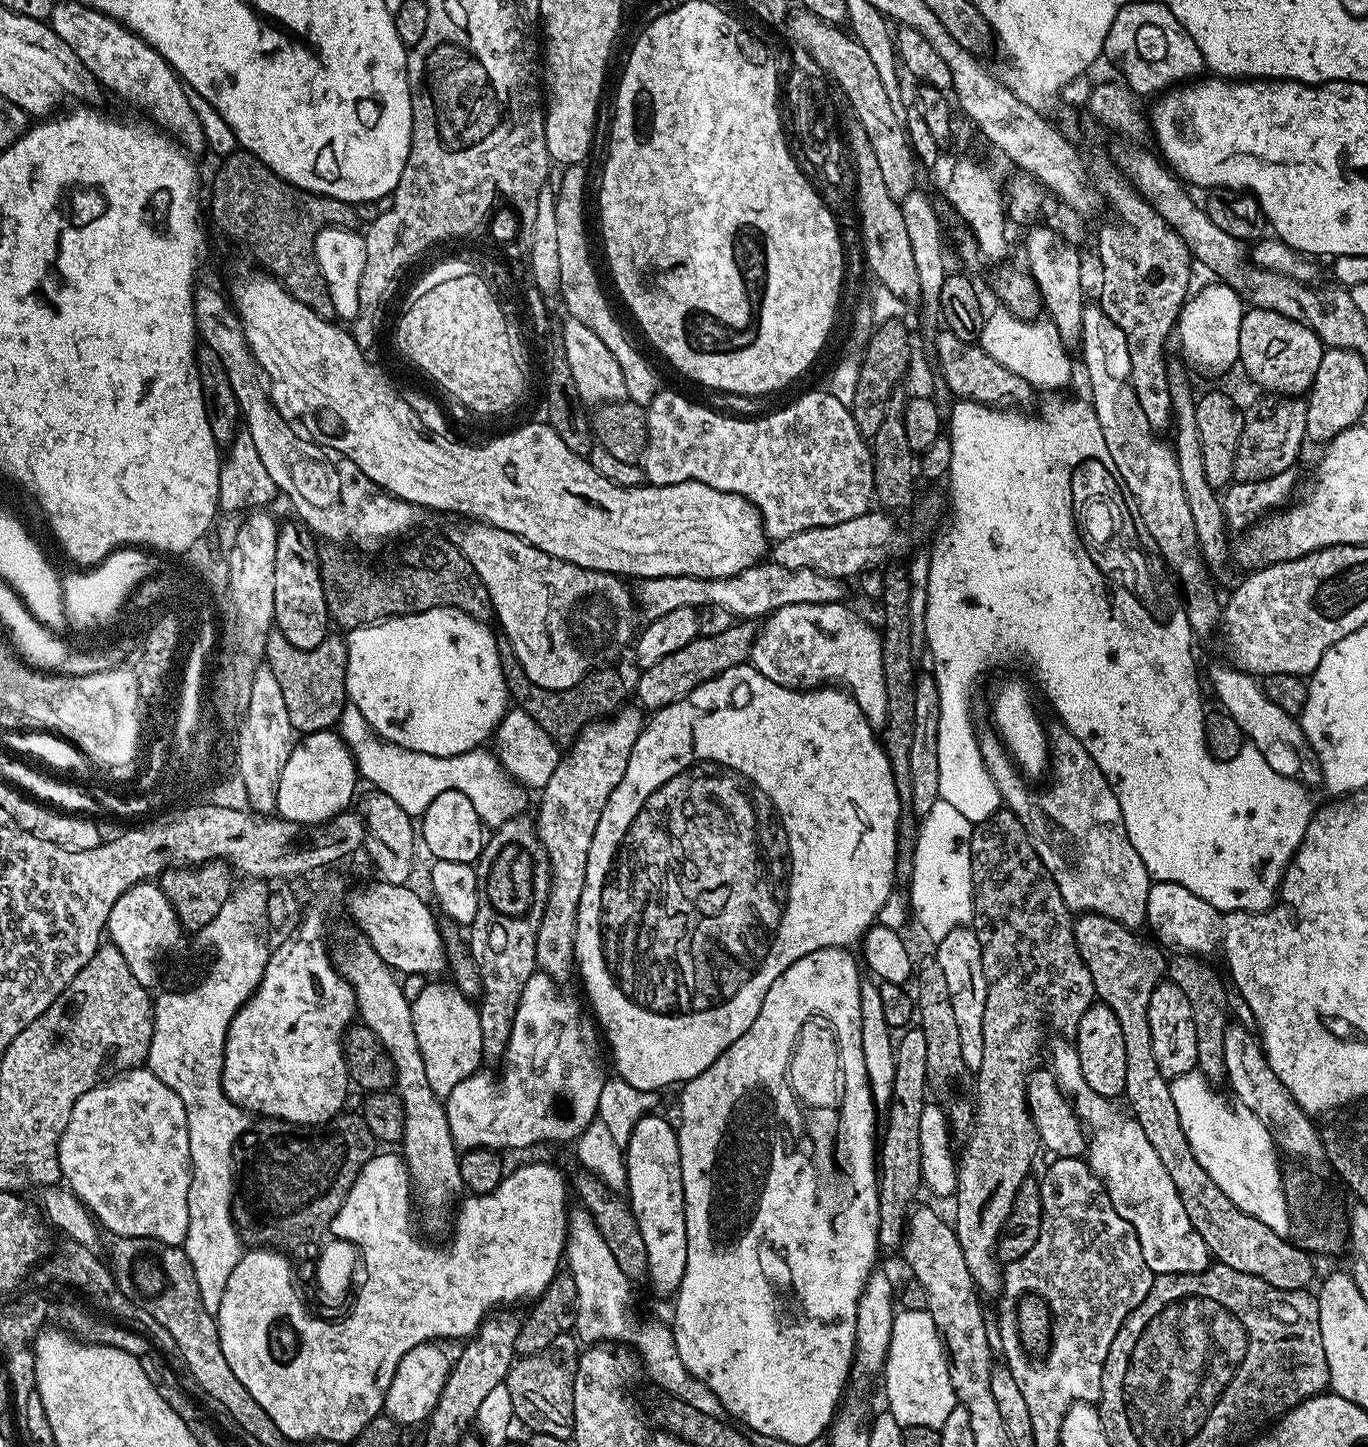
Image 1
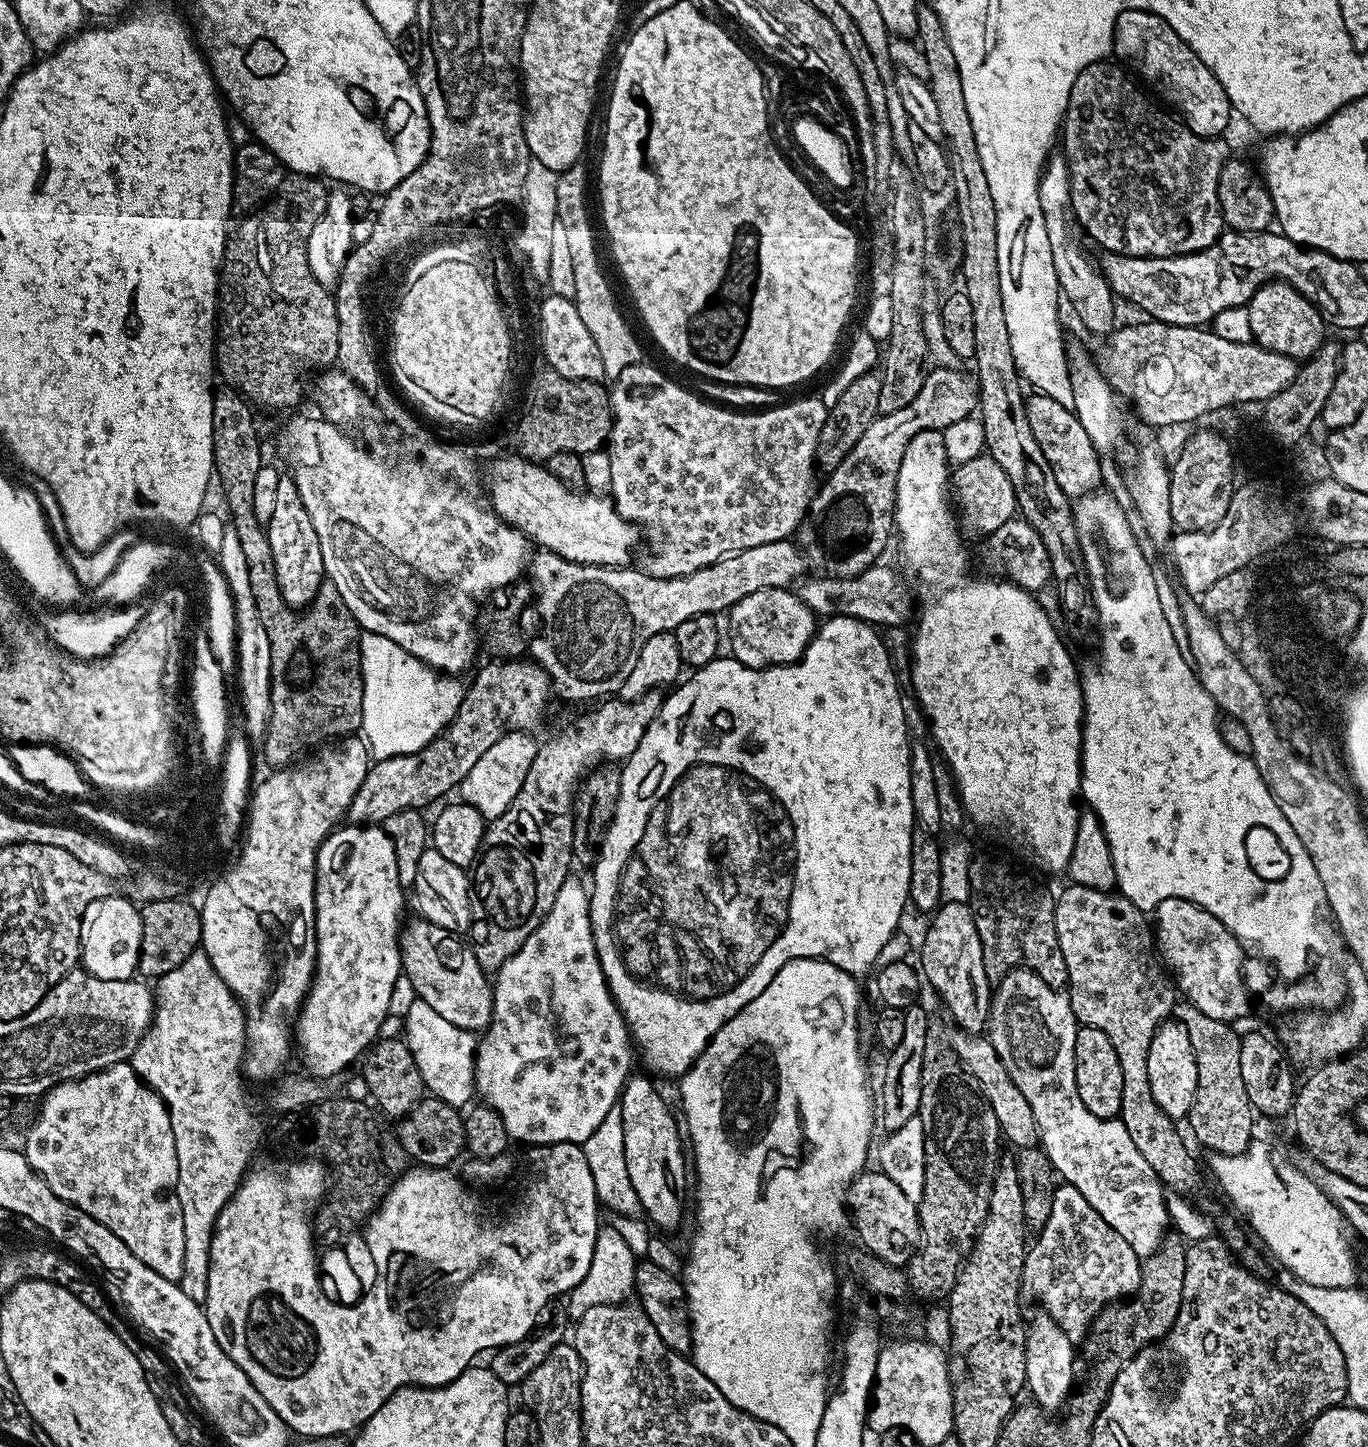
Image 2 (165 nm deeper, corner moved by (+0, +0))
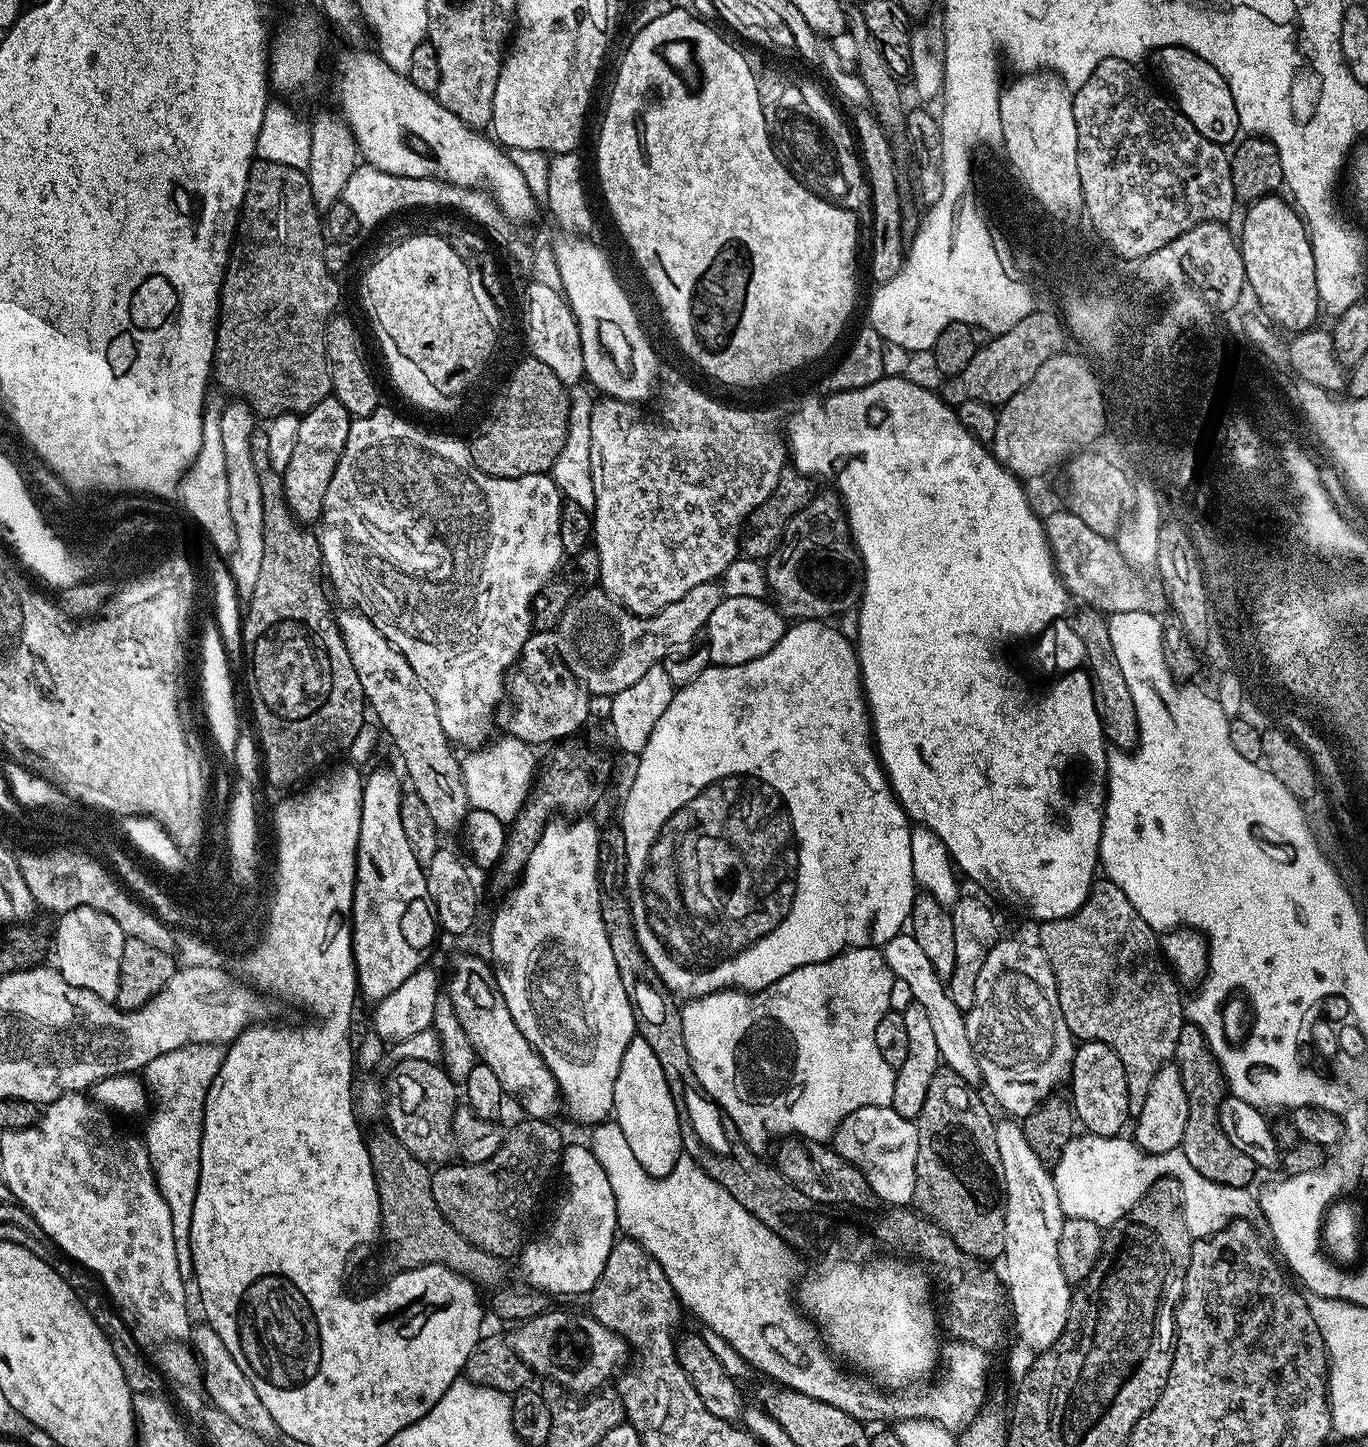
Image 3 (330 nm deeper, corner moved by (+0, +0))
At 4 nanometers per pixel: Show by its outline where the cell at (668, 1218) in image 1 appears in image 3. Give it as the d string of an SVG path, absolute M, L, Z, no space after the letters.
M639 1034L632 1037L630 1046L626 1046L626 1054L622 1054L622 1064L618 1066L618 1078L614 1078L612 1116L622 1134L626 1134L626 1142L634 1158L638 1158L638 1166L651 1176L669 1176L684 1147L678 1110L654 1049Z

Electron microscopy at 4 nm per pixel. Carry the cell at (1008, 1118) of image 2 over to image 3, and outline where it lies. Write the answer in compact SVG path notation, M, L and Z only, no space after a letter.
M901 934L890 938L890 942L882 945L884 961L890 966L893 977L910 985L910 994L915 1003L921 1004L926 1010L930 1021L930 1027L934 1039L938 1042L940 1059L952 1071L956 1071L969 1086L981 1083L978 1058L974 1054L974 1048L970 1046L970 1038L966 1035L965 1013L958 1006L954 1006L954 998L950 998L948 985L941 980L940 975L930 966L930 958L914 942L911 934Z

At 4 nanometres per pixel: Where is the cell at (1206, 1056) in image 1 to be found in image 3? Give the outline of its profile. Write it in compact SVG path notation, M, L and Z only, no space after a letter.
M1191 1022L1185 1023L1182 1034L1178 1034L1178 1046L1174 1057L1176 1069L1182 1074L1182 1086L1186 1086L1188 1099L1188 1117L1186 1118L1186 1134L1184 1135L1183 1150L1194 1170L1198 1170L1206 1178L1226 1186L1248 1188L1251 1180L1258 1175L1256 1164L1238 1150L1226 1138L1220 1125L1220 1104L1226 1098L1226 1083L1220 1070L1220 1063L1208 1045L1199 1028Z

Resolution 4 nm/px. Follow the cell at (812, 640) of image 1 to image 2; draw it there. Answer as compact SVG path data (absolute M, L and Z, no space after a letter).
M763 588L754 590L754 594L746 594L742 602L738 602L733 608L727 609L728 628L726 624L726 644L732 647L731 659L742 662L751 668L772 668L776 664L793 664L795 660L800 660L806 650L806 646L816 635L818 627L818 617L805 606L795 591L788 588Z

